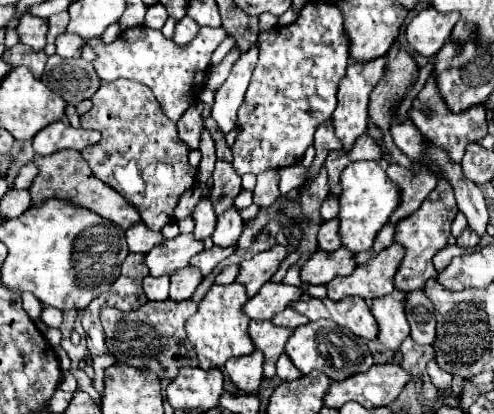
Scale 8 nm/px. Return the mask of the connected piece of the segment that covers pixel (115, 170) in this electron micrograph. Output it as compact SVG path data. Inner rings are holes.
M119 78L115 82L105 82L99 88L99 92L95 92L91 102L93 102L93 108L81 116L81 126L87 130L101 132L101 140L97 144L93 144L91 148L85 148L81 152L83 158L87 160L89 168L101 182L105 182L111 188L115 188L117 192L121 192L123 198L139 210L141 220L147 228L161 230L165 224L169 224L173 220L173 210L175 210L181 194L185 190L193 188L197 182L197 170L187 160L189 148L187 148L187 144L183 144L183 140L179 140L175 122L171 122L171 120L167 120L167 116L163 116L153 92L147 86L133 82L133 80L125 80L125 78Z

